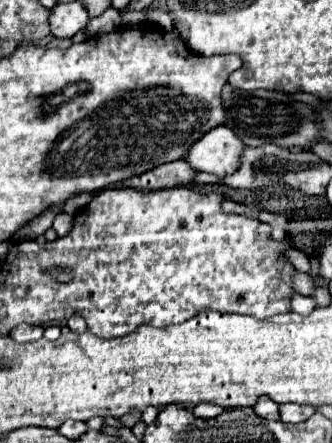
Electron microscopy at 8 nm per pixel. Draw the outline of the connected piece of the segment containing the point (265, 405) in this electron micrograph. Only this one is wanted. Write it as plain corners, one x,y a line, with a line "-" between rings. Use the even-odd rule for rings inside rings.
260,399
260,401
254,405
254,411
256,411
260,417
264,417
264,419
274,419
274,421
280,419
278,403
274,403
272,399

